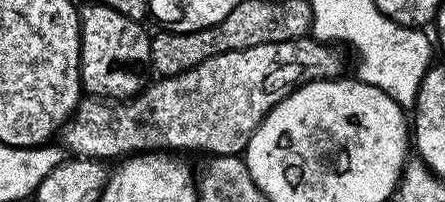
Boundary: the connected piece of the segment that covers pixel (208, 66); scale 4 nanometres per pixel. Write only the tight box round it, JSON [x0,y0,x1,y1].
[61,35,343,161]

